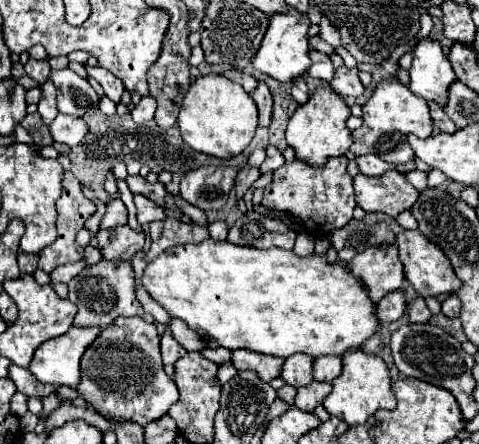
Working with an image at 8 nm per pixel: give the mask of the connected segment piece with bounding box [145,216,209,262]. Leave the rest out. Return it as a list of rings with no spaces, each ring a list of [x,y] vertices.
[[[163,218],[149,224],[149,236],[151,236],[151,248],[145,252],[145,260],[151,262],[155,256],[165,252],[171,246],[189,244],[189,242],[201,242],[209,236],[207,226],[201,226],[197,222],[181,222],[177,218]]]

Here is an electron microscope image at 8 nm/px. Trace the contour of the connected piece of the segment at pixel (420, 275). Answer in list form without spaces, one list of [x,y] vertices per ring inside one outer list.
[[[419,230],[401,232],[397,236],[397,248],[399,248],[399,258],[403,262],[405,278],[411,282],[415,292],[421,294],[423,298],[439,296],[439,294],[445,294],[445,292],[455,292],[461,286],[459,278],[455,276],[455,272],[453,272],[453,268],[447,260],[447,256],[433,242],[423,238],[423,234],[419,234]]]

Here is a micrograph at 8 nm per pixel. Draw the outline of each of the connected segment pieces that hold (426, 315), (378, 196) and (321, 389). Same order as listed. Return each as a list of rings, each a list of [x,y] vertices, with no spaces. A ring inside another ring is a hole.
[[[415,296],[411,302],[407,302],[407,314],[409,322],[427,322],[431,318],[431,312],[421,296]]]
[[[395,170],[383,176],[357,174],[353,182],[357,206],[361,206],[365,212],[383,212],[397,216],[399,212],[409,210],[419,198],[419,192],[407,180],[407,176]]]
[[[313,380],[311,384],[303,386],[303,388],[297,388],[297,396],[295,396],[295,406],[299,410],[305,410],[305,412],[311,412],[315,406],[319,406],[327,394],[331,392],[331,384],[327,382],[319,382],[319,380]]]

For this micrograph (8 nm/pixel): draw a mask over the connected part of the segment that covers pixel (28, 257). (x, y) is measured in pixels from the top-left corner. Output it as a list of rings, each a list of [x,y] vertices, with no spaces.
[[[19,252],[19,268],[21,268],[21,272],[23,274],[33,274],[37,270],[37,260],[39,260],[37,254]]]

